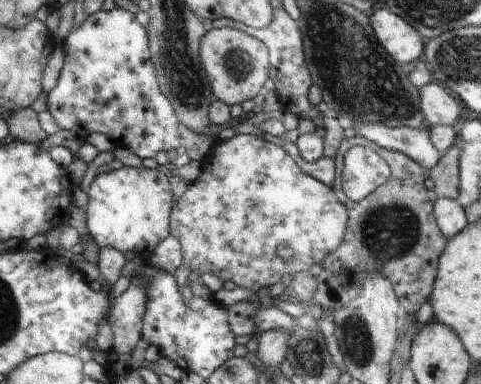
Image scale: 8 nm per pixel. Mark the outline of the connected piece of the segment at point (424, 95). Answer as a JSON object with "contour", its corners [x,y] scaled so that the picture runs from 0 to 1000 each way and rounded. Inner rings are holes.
{"contour":[[[896,211],[869,229],[869,237],[875,289],[884,294],[884,310],[892,313],[896,328],[946,328],[946,315],[954,305],[954,273],[917,221]]]}

